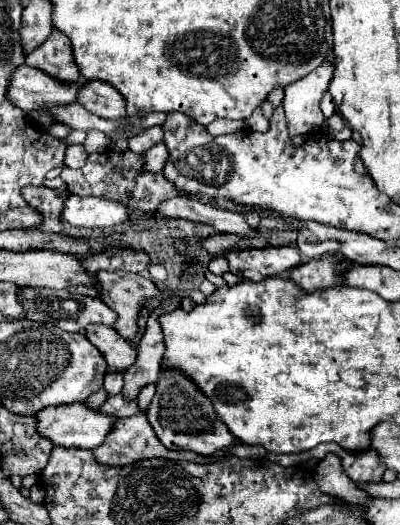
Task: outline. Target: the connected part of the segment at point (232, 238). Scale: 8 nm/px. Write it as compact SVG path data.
M215 234L215 236L211 236L211 238L205 238L205 240L201 242L201 246L203 246L209 254L217 256L217 254L225 254L229 248L233 248L233 246L239 244L241 240L245 240L245 238L243 238L243 236L235 236L235 234Z

